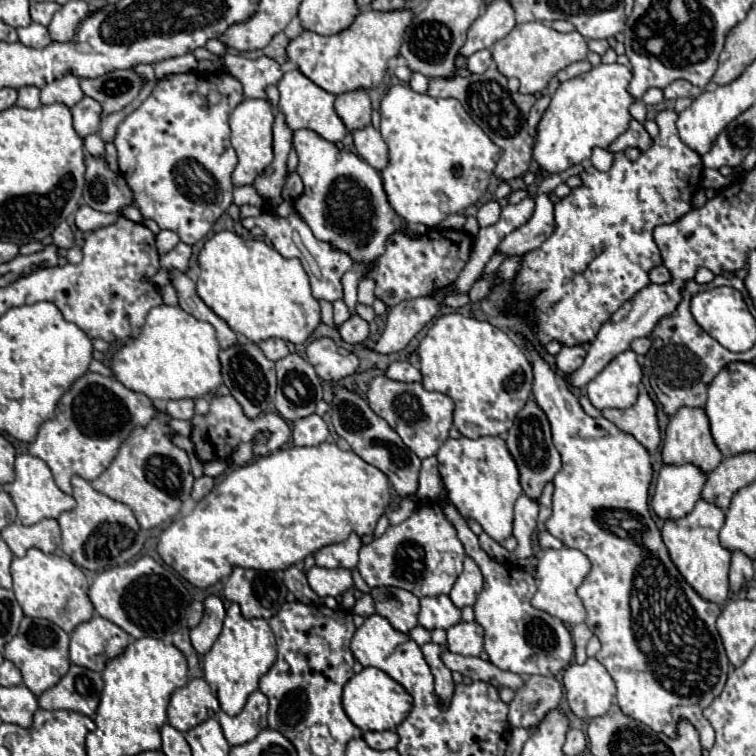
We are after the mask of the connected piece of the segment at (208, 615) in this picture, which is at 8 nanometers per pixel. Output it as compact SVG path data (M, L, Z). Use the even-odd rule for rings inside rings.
M209 595L203 603L205 603L203 619L195 629L191 629L191 645L199 657L203 657L211 649L217 635L221 633L223 619L225 619L225 609L219 597Z

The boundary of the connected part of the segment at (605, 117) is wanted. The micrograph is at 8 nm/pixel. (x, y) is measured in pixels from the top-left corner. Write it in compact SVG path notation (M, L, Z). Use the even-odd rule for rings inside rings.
M601 63L589 73L561 83L537 127L533 159L539 167L547 173L561 173L571 165L589 159L593 147L607 149L621 133L625 133L631 121L629 107L635 101L627 91L629 81L629 67L619 63Z

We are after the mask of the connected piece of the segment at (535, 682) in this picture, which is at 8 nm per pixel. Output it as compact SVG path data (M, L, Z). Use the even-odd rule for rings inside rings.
M527 675L523 687L515 691L513 701L509 703L507 721L511 727L533 729L551 709L559 707L561 697L563 685L555 677Z

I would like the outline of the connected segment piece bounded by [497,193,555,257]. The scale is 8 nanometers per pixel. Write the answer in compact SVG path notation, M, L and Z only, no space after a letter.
M537 195L535 197L535 211L531 219L509 233L499 245L497 251L505 257L513 255L525 255L533 249L537 249L551 233L553 233L553 203L549 201L549 195Z

